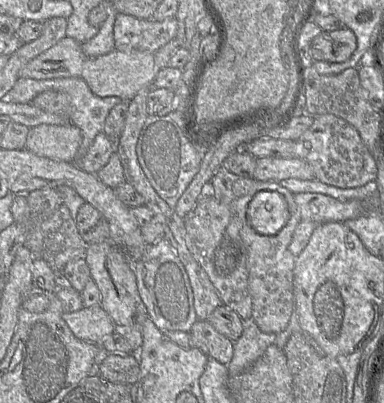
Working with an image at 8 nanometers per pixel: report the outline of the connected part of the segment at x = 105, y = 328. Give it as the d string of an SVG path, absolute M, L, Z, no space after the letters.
M101 305L64 313L63 319L74 336L84 342L101 344L106 336L115 332L112 319Z

